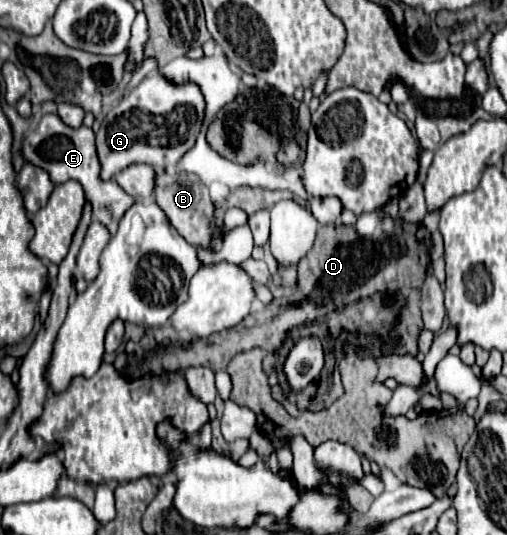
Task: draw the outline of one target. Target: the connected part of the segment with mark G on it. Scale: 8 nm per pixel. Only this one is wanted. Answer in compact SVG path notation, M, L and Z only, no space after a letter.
M157 71L149 73L129 95L125 95L109 111L105 123L101 125L97 133L97 155L101 161L101 179L109 181L117 171L133 163L149 163L149 165L161 165L161 167L169 163L177 163L193 147L203 123L203 111L205 111L205 101L197 85L185 83L175 87L169 81L165 81Z

